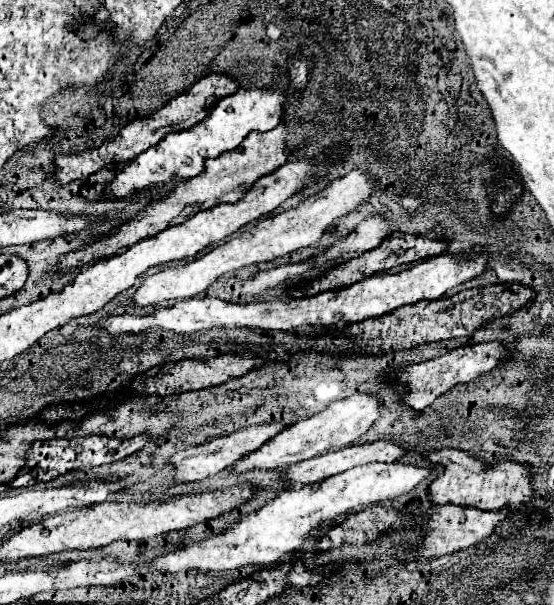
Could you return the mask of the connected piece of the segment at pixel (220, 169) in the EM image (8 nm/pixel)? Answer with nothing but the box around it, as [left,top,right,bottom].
[60,125,292,271]

